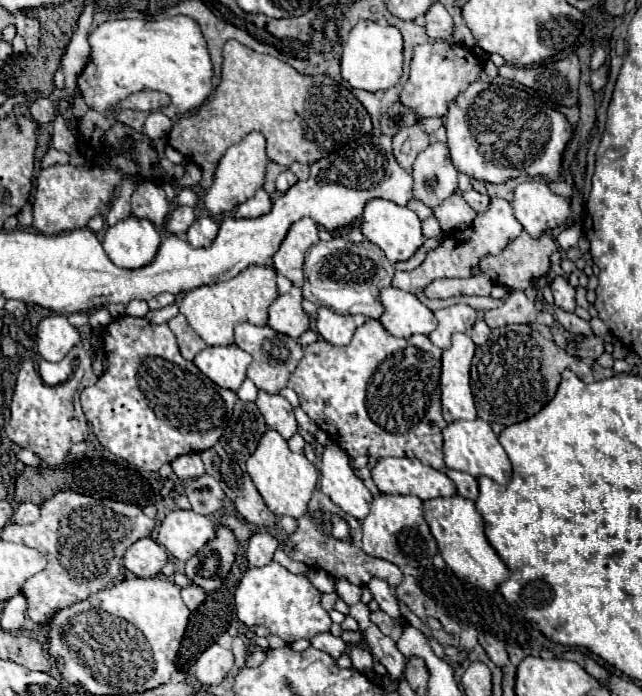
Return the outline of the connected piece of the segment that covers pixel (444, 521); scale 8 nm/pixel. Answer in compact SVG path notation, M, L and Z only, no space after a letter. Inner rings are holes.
M459 494L449 498L431 498L423 502L423 510L425 510L425 520L431 528L431 534L435 536L439 554L459 578L489 592L497 590L497 584L509 578L507 566L501 562L497 552L491 548L491 544L485 538L483 516L477 512L473 500L467 500Z

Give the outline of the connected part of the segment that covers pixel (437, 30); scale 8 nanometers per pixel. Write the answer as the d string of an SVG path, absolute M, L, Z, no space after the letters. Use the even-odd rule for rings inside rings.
M433 2L425 14L425 32L433 40L449 40L453 32L453 20L443 4Z

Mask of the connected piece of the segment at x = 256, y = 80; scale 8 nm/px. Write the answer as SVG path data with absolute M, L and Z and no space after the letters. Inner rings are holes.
M227 40L223 48L221 82L195 114L183 116L173 124L167 142L181 152L187 160L195 162L201 172L203 190L213 184L213 172L223 152L239 142L249 132L261 132L267 140L267 158L275 164L289 168L293 162L315 164L323 156L329 156L343 140L345 144L355 136L371 132L371 120L359 100L329 76L305 76L289 64L257 54L237 40ZM345 126L345 130L343 130Z

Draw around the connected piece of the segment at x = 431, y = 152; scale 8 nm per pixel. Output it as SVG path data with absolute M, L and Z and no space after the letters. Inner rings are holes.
M431 144L413 162L413 198L437 208L457 190L457 170L445 144Z

